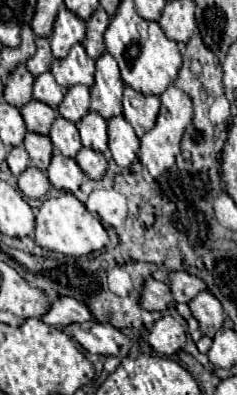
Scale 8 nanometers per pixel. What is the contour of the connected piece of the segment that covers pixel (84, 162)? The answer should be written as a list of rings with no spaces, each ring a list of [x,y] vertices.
[[[81,149],[79,155],[75,157],[79,167],[93,179],[93,181],[101,181],[105,177],[107,171],[107,159],[103,157],[103,153],[93,151],[93,149]]]

